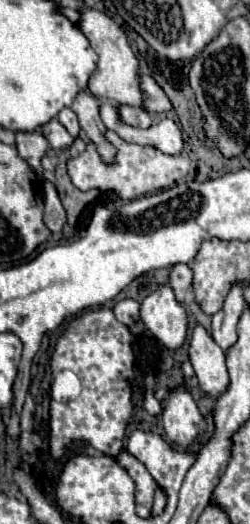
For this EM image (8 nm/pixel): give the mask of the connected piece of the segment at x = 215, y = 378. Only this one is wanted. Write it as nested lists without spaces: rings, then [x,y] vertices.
[[[200,323],[192,331],[188,353],[190,353],[190,363],[194,367],[200,387],[208,395],[214,395],[214,397],[222,395],[230,383],[226,357],[224,357],[224,351],[216,345],[216,341],[206,333],[206,329]]]

